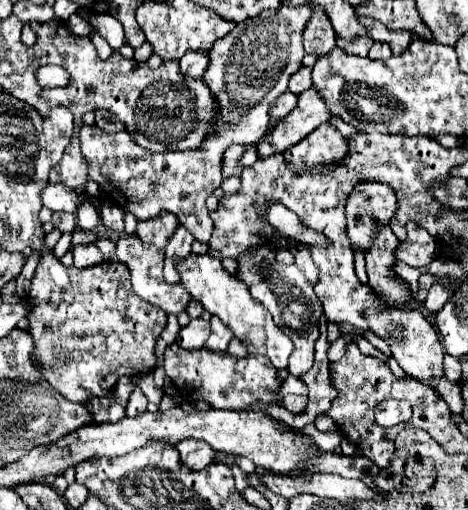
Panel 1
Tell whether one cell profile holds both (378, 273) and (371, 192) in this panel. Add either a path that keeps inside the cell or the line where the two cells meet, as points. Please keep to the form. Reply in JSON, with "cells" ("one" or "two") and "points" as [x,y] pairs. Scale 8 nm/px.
{"cells":"two","points":[[365,255],[367,255],[368,250],[371,250],[371,247],[376,243],[376,234],[378,229]]}

